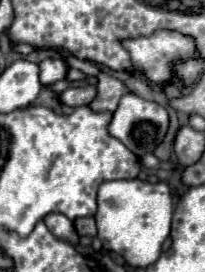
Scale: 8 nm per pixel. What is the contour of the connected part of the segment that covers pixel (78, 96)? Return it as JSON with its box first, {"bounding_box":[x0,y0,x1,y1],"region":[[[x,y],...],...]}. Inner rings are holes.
{"bounding_box":[56,88,96,106],"region":[[[68,88],[60,94],[56,94],[56,98],[60,98],[62,104],[66,106],[86,106],[92,98],[96,96],[96,88]]]}

